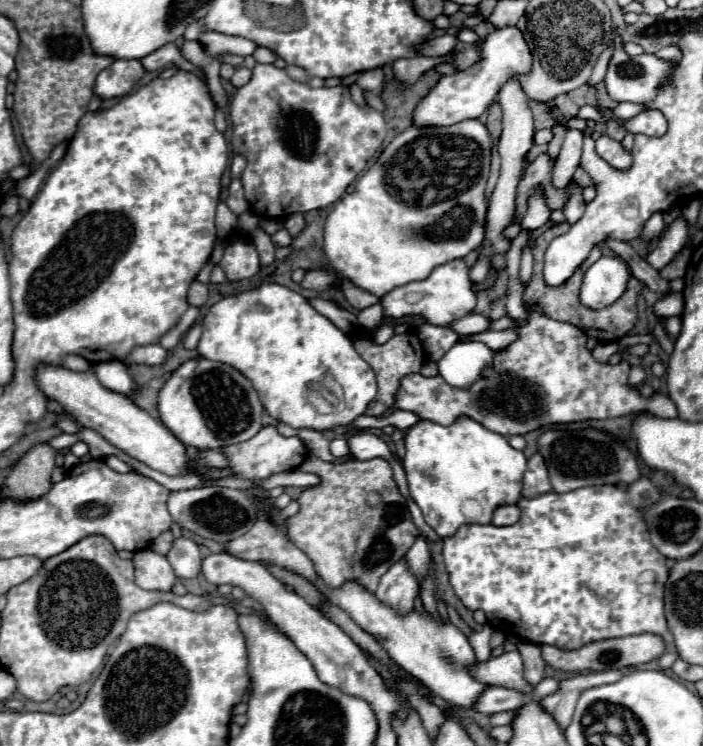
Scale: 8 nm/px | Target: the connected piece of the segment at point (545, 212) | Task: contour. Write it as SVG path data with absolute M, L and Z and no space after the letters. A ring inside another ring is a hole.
M535 189L535 193L531 195L529 199L529 209L527 209L527 215L525 219L521 221L521 227L527 229L527 231L535 231L539 227L543 227L547 221L549 221L549 215L551 215L551 209L547 207L541 189Z

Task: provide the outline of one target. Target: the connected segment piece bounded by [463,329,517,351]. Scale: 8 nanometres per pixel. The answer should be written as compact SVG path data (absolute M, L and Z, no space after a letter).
M485 331L485 333L477 333L477 335L467 335L463 337L463 341L469 341L469 339L477 339L485 345L489 345L493 351L501 349L501 347L507 347L511 341L515 341L517 333L515 331Z

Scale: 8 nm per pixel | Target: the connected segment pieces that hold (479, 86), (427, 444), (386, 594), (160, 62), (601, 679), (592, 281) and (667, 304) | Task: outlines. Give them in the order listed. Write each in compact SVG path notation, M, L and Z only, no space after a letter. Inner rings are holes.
M517 27L495 29L483 41L481 61L477 61L465 71L455 73L455 77L443 75L437 81L437 85L419 101L419 105L413 111L413 125L415 127L443 127L443 125L461 123L465 119L477 119L495 101L503 83L519 73L527 73L531 69L531 63L533 63L533 57L531 57L529 45Z
M461 417L449 427L433 421L419 421L409 427L403 467L411 499L423 511L425 523L445 539L455 535L465 523L491 523L493 511L501 505L515 505L521 499L527 459L503 435L485 429L473 419Z
M399 559L381 577L379 587L377 587L375 593L383 603L397 607L401 613L407 613L407 611L411 611L413 601L419 595L419 581L409 571L407 561Z
M169 43L169 45L157 49L155 53L147 55L145 59L141 59L141 65L143 65L145 71L161 71L161 69L165 69L167 65L175 63L175 59L177 59L177 65L179 65L181 69L185 69L185 71L193 71L193 73L199 73L191 63L187 63L187 61L181 57L181 53L179 53L179 49L177 49L175 43Z
M599 671L599 673L583 673L583 675L575 675L569 679L559 681L559 689L553 695L547 695L541 705L555 717L555 721L565 729L573 717L577 699L581 695L581 691L591 689L591 687L599 687L605 683L613 683L617 679L621 679L623 671Z
M601 257L585 273L579 301L589 309L603 309L617 301L627 289L631 273L619 257Z
M669 293L663 295L661 299L657 299L653 303L653 313L659 319L667 319L667 317L675 317L683 313L683 295L681 293Z

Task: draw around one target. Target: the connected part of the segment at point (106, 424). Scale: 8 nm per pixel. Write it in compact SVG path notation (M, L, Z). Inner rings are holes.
M41 365L39 375L37 375L37 385L49 399L59 401L67 413L75 415L75 419L83 427L101 433L109 443L123 449L127 455L143 461L151 469L167 473L167 475L185 475L187 473L185 463L189 461L189 455L185 453L183 443L169 429L159 425L159 421L155 421L149 413L139 409L131 399L127 399L121 393L113 393L113 391L105 389L97 381L93 369L85 371L85 373L75 373L65 367Z

